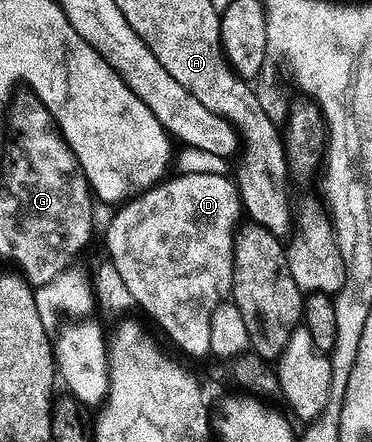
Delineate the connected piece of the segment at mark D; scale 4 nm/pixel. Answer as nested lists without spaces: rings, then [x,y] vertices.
[[[178,174],[176,176],[175,180],[173,178],[167,179],[157,188],[143,192],[146,200],[140,199],[137,195],[125,206],[119,207],[115,211],[118,213],[111,218],[110,225],[106,228],[106,248],[110,251],[109,263],[114,264],[120,278],[124,278],[124,286],[128,286],[135,305],[139,309],[143,308],[170,335],[171,342],[180,351],[187,352],[190,356],[204,356],[206,358],[210,356],[210,347],[212,346],[212,316],[234,291],[234,241],[238,238],[240,225],[244,220],[242,194],[238,191],[237,183],[229,176],[217,176],[216,174]]]

